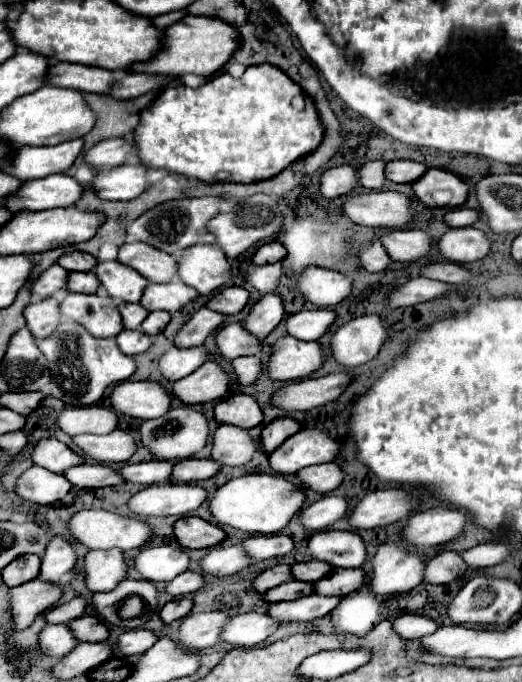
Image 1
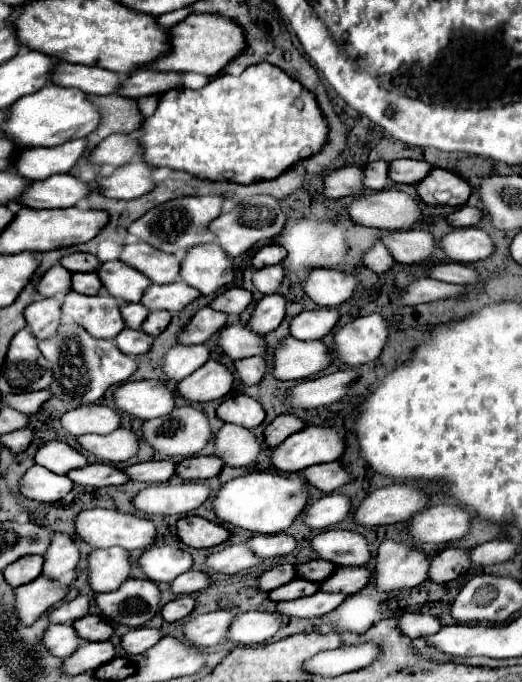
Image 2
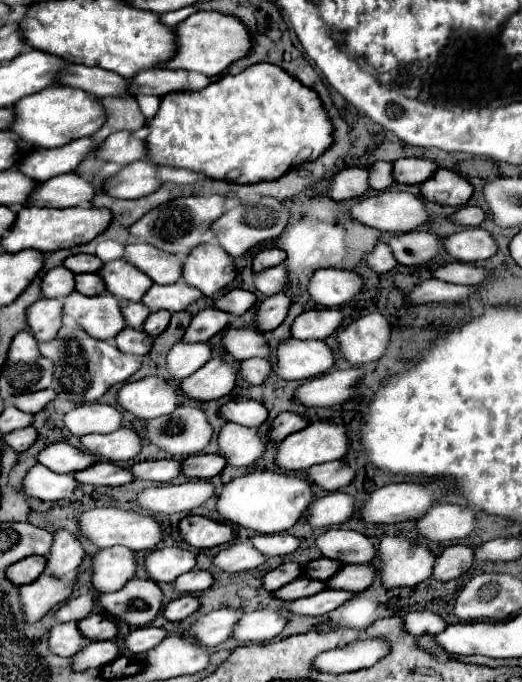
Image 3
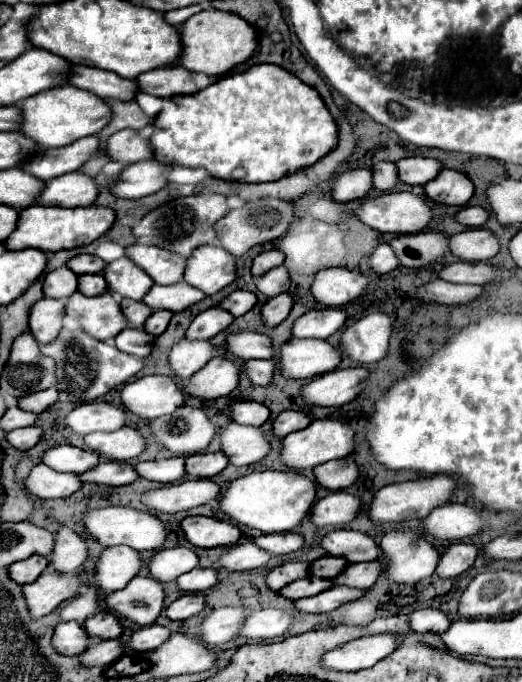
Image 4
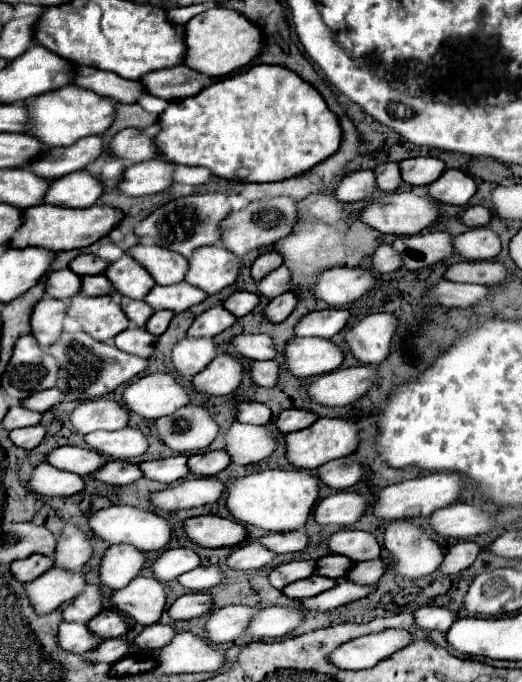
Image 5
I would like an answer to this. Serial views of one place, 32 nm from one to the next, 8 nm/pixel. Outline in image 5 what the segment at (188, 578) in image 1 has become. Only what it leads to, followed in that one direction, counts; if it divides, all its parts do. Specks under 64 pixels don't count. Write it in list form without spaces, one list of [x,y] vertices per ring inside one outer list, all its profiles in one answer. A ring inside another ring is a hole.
[[[198,566],[196,570],[178,576],[178,582],[190,592],[204,592],[222,582],[222,572],[218,566]]]

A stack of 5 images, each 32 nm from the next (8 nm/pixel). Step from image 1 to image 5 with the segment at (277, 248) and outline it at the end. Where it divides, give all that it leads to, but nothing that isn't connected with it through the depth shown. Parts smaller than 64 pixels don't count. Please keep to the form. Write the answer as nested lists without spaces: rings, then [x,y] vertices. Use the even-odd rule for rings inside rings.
[[[274,250],[272,252],[264,252],[252,264],[252,278],[260,280],[262,276],[266,276],[268,272],[272,272],[278,266],[282,266],[282,256],[278,252],[274,252]]]

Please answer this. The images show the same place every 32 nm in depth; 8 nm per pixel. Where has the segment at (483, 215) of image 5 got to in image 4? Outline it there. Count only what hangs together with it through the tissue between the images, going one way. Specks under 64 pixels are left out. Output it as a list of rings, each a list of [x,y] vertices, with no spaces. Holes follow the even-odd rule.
[[[464,206],[456,216],[454,216],[456,222],[468,226],[468,228],[478,228],[482,226],[486,220],[488,220],[488,212],[480,206]]]

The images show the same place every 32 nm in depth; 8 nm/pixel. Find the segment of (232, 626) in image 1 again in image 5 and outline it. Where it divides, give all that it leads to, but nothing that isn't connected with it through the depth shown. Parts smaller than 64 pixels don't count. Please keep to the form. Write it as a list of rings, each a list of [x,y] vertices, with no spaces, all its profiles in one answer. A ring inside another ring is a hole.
[[[264,608],[254,614],[250,620],[246,634],[252,640],[270,640],[270,638],[282,638],[290,630],[294,630],[302,622],[302,610],[300,608]]]

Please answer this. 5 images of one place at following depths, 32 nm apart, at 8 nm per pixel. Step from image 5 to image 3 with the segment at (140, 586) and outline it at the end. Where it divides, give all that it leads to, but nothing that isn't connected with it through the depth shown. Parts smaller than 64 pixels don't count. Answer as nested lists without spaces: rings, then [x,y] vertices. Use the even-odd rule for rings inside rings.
[[[132,578],[118,592],[100,594],[98,602],[116,622],[146,626],[162,608],[162,590],[150,578]]]

